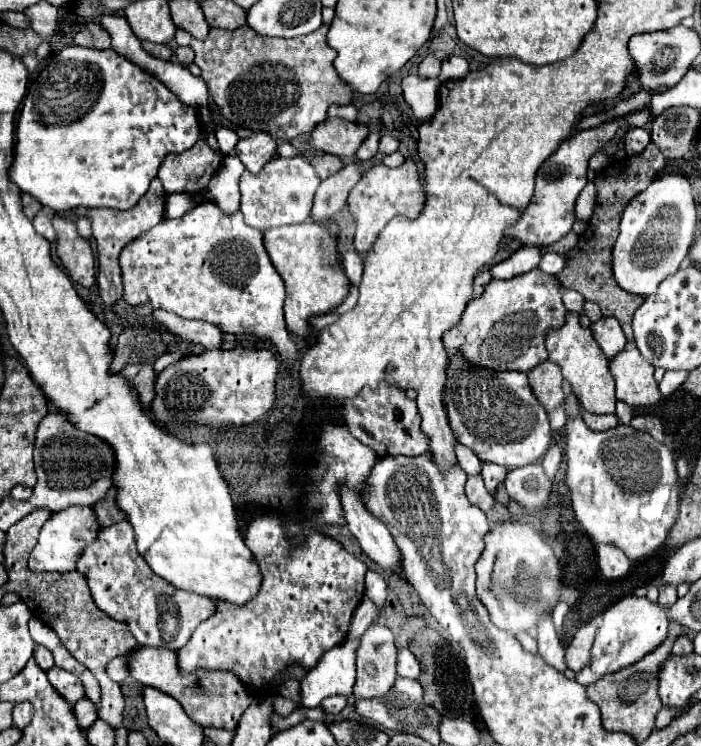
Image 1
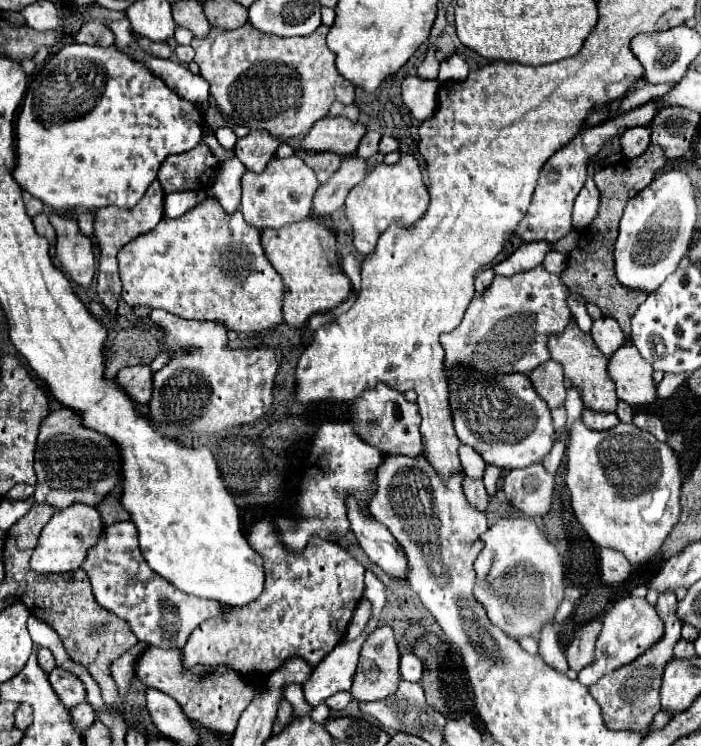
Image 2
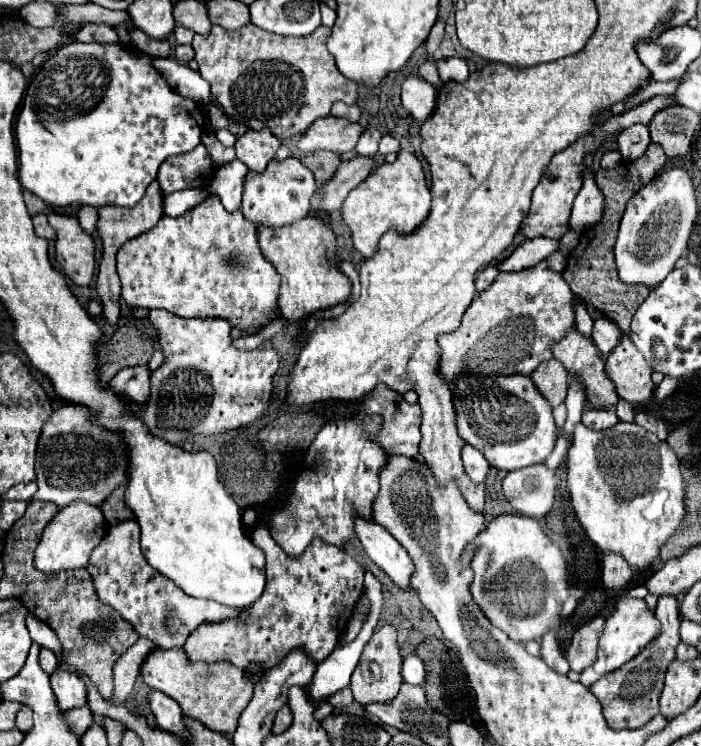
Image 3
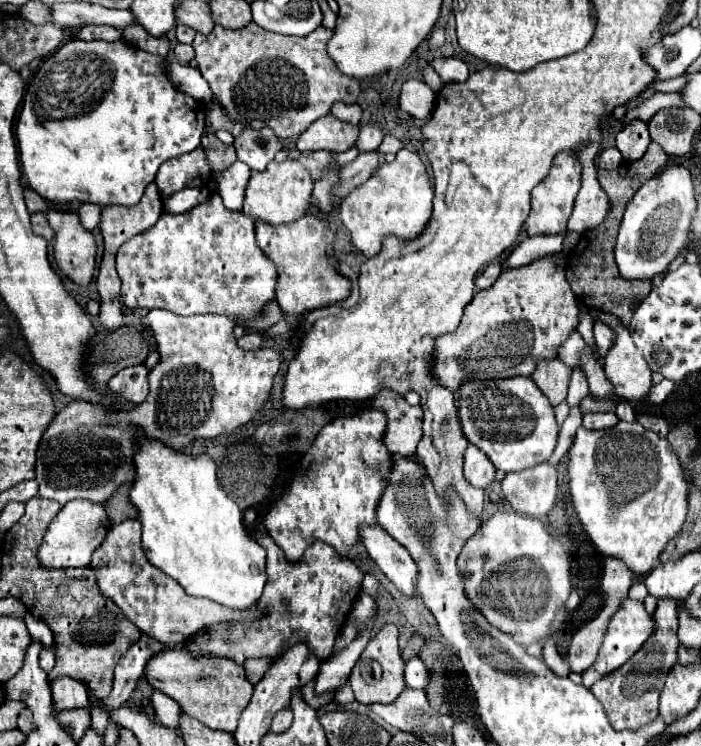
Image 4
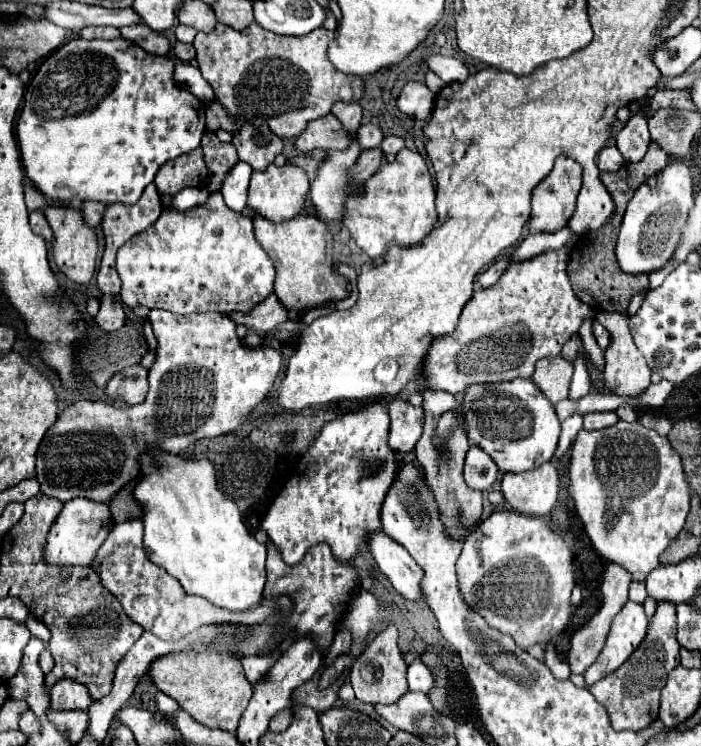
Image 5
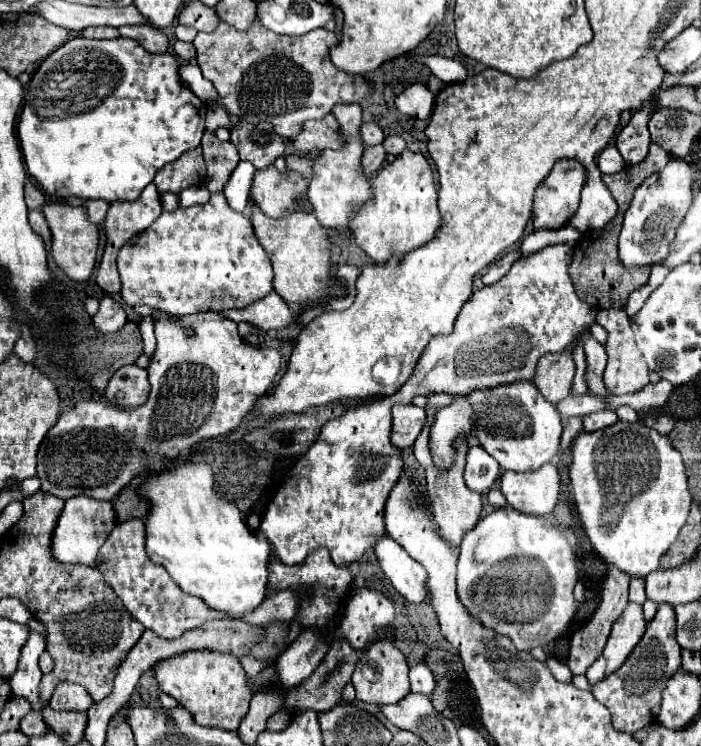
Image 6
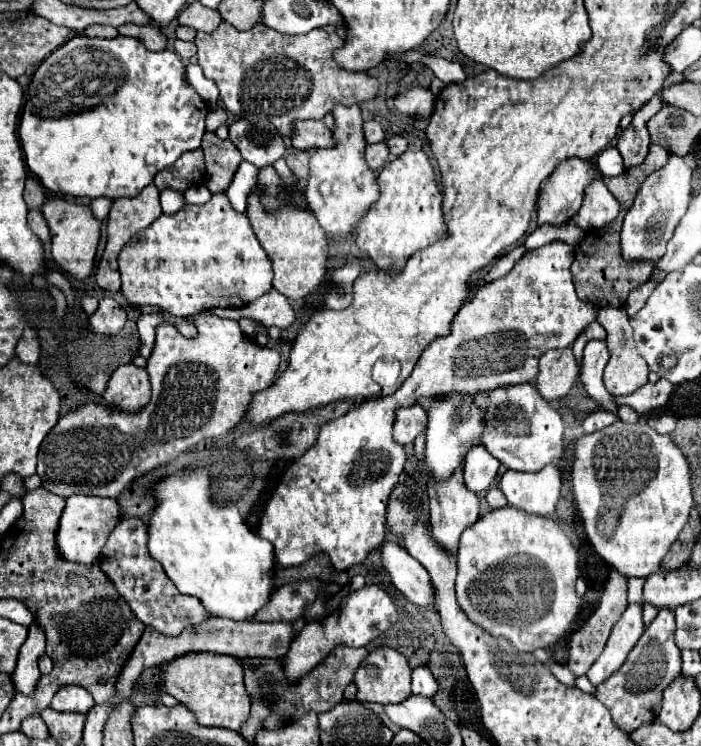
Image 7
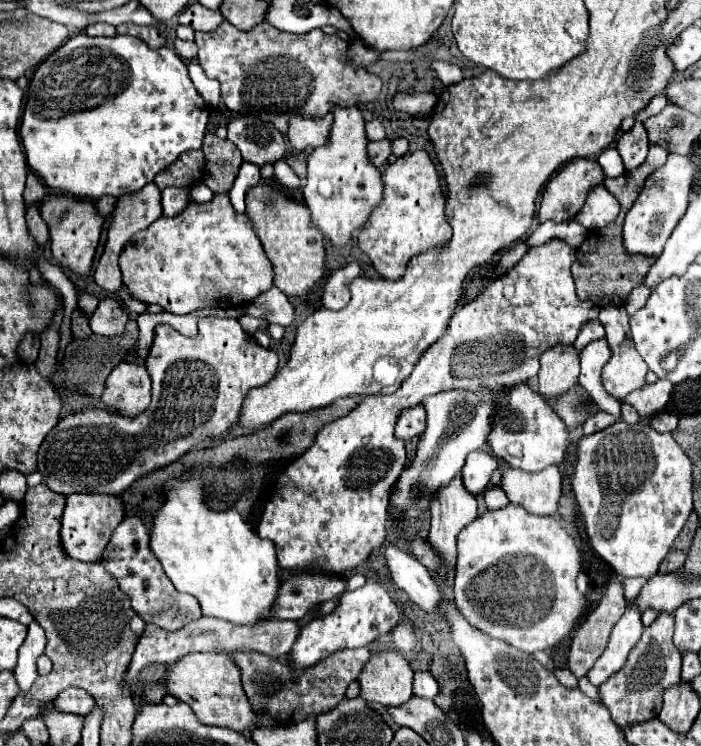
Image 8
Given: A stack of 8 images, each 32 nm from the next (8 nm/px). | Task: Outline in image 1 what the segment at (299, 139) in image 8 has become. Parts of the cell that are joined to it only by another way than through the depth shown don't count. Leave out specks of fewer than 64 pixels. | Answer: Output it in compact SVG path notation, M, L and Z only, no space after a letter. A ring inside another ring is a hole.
M326 118L310 132L308 146L336 156L354 158L360 142L366 136L368 128L360 122L350 122L344 118Z

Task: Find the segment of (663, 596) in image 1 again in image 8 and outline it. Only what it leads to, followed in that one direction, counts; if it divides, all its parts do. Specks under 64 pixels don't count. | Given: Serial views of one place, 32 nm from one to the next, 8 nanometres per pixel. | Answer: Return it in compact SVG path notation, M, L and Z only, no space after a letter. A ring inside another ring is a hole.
M660 614L658 620L644 630L640 642L632 648L624 668L608 678L604 686L600 686L600 698L610 710L612 720L618 726L626 726L656 718L662 708L664 690L680 684L680 664L682 656L672 644L672 614Z

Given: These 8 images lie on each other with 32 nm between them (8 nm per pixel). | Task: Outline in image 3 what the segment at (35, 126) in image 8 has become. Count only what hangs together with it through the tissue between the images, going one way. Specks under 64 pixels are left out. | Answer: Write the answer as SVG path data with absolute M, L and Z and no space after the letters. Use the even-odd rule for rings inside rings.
M70 42L56 50L32 78L15 123L18 180L48 206L136 206L160 164L176 154L194 150L204 128L204 110L170 88L154 68L156 58L124 46L102 42Z

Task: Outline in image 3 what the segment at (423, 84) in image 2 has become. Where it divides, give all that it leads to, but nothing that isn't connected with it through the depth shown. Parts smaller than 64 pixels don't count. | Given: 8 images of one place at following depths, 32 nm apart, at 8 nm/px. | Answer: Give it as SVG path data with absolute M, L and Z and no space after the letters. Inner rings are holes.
M406 78L402 84L402 106L416 120L428 120L436 108L436 88L426 80Z

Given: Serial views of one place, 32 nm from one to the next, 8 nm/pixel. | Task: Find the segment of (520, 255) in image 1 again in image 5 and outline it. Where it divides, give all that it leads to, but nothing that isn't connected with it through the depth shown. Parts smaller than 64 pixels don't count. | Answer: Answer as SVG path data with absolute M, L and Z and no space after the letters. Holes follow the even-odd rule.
M568 226L564 230L558 232L538 232L538 234L530 234L522 240L522 244L516 248L514 252L514 262L520 260L528 260L536 254L542 254L544 250L552 250L552 248L560 248L566 242L570 242L572 238L578 238L578 234L574 234Z

